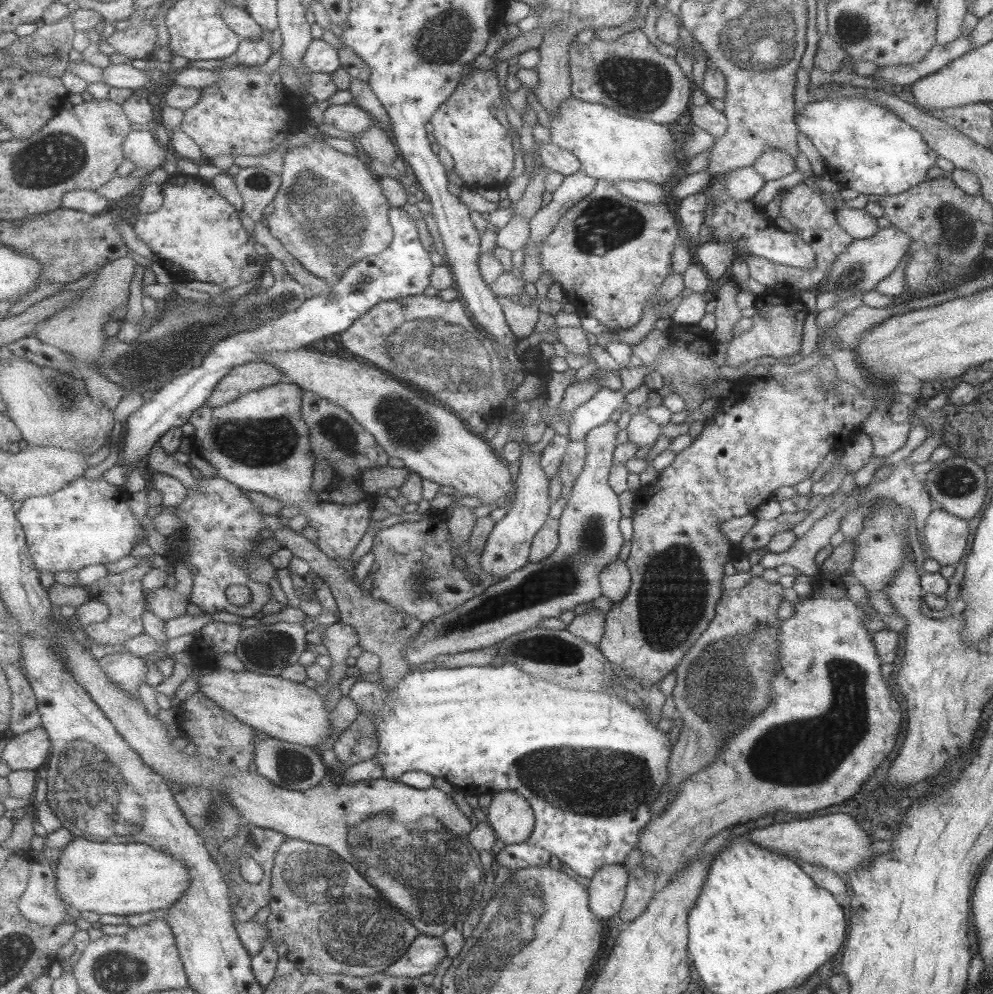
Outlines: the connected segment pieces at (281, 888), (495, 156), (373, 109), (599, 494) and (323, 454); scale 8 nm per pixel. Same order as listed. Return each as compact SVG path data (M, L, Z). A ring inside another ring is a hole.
M288 838L277 855L274 870L271 916L266 926L278 952L292 959L306 975L314 973L348 974L368 977L384 973L396 964L423 933L402 910L385 898L378 887L367 880L366 871L354 866L331 847L301 839Z
M496 69L473 71L469 79L456 89L452 98L440 108L432 119L431 127L437 138L437 143L446 148L455 158L455 170L457 174L466 182L466 185L488 187L490 184L506 182L512 172L516 170L516 148L514 147L514 135L510 129L502 126L502 122L492 114L492 108L505 110L502 105L502 86L498 85L498 75Z
M354 77L349 90L353 93L354 102L364 107L368 112L371 112L381 126L384 126L384 128L394 134L394 124L391 114L372 88L370 82Z
M608 420L585 437L584 472L578 477L572 500L560 518L561 545L556 552L542 562L530 562L484 594L425 623L408 648L407 660L411 664L426 664L443 654L494 647L516 634L540 627L546 618L560 618L564 612L600 598L598 575L607 564L618 560L624 554L624 546L628 546L622 528L624 498L609 483L619 432L618 422Z
M306 391L304 394L304 419L312 428L311 452L315 454L317 462L327 460L335 470L333 486L354 487L361 486L363 471L390 464L391 454L382 447L372 432L368 431L352 412L348 412L344 406L322 398L316 392Z

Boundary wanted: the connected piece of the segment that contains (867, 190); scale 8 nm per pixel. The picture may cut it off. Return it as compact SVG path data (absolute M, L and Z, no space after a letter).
M867 96L838 100L826 98L821 101L810 100L803 110L795 114L795 123L798 125L799 134L804 134L812 140L824 157L829 168L827 173L833 180L842 188L852 188L859 194L878 194L883 197L903 193L919 182L926 181L928 179L926 172L936 166L936 160L940 158L922 138L920 131L898 118L898 115L886 106L871 102Z

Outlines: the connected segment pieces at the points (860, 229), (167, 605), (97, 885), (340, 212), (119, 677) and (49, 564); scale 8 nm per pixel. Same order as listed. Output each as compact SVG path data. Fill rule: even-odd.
M843 197L834 199L835 215L837 223L854 239L865 239L874 236L880 228L876 224L877 217L868 214L864 209L852 209L843 207Z
M179 554L176 558L178 586L168 588L165 585L146 590L150 608L164 620L172 620L188 615L188 603L192 602L191 594L194 588L194 575L189 569L187 560Z
M77 837L56 865L61 898L77 912L132 916L169 910L192 890L192 873L180 859L143 843L115 844Z
M323 140L289 150L283 185L274 203L275 211L267 219L274 236L282 240L310 272L331 283L340 282L357 262L382 254L395 241L395 226L391 221L394 206L384 190L382 178L372 174L357 155L342 153Z
M114 653L99 660L107 676L119 683L135 698L142 698L141 686L148 682L150 666L140 655L130 653Z
M103 477L98 479L79 478L63 490L48 497L36 496L23 502L19 511L19 519L27 530L29 545L39 569L44 572L56 572L71 570L79 571L86 566L94 564L112 563L122 560L124 556L130 556L137 545L137 536L144 532L142 521L138 520L134 512L130 510L127 501L132 494L126 491L124 486L116 486Z

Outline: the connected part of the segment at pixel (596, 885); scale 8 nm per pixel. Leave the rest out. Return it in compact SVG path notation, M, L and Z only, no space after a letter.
M620 864L606 866L590 879L591 910L598 918L607 920L623 910L628 881L630 874Z

